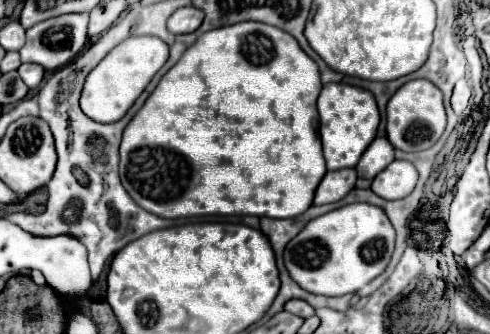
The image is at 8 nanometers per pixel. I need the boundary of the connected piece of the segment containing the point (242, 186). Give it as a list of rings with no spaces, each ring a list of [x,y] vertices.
[[[242,21],[230,27],[208,31],[194,45],[190,45],[190,49],[182,55],[182,59],[160,79],[158,87],[146,99],[144,107],[124,129],[120,145],[122,185],[142,209],[166,219],[196,217],[196,215],[258,215],[258,217],[276,217],[276,219],[298,217],[312,205],[316,187],[322,181],[322,175],[328,171],[322,155],[322,143],[318,139],[316,99],[320,91],[322,91],[322,81],[318,65],[300,49],[298,41],[290,33],[258,21]]]

